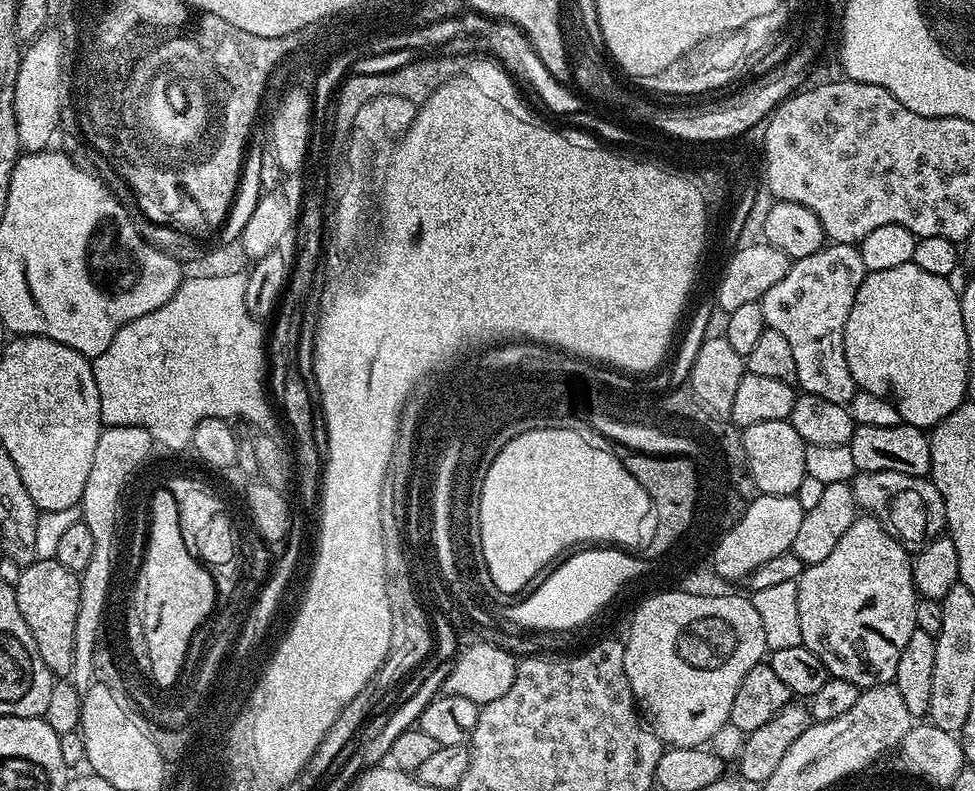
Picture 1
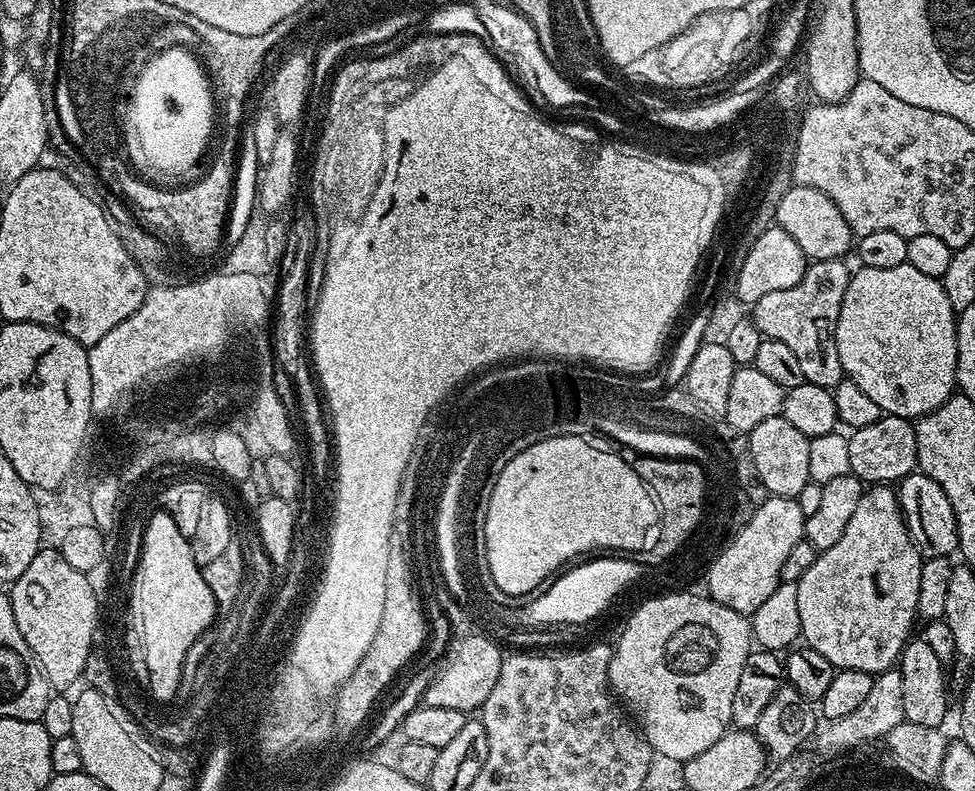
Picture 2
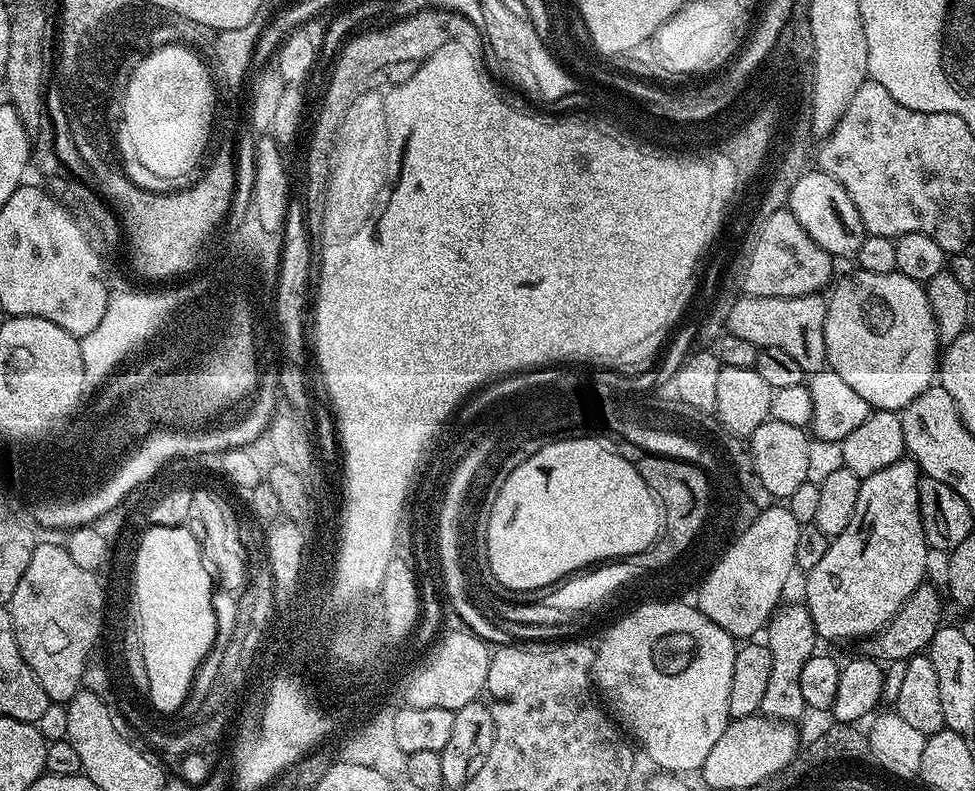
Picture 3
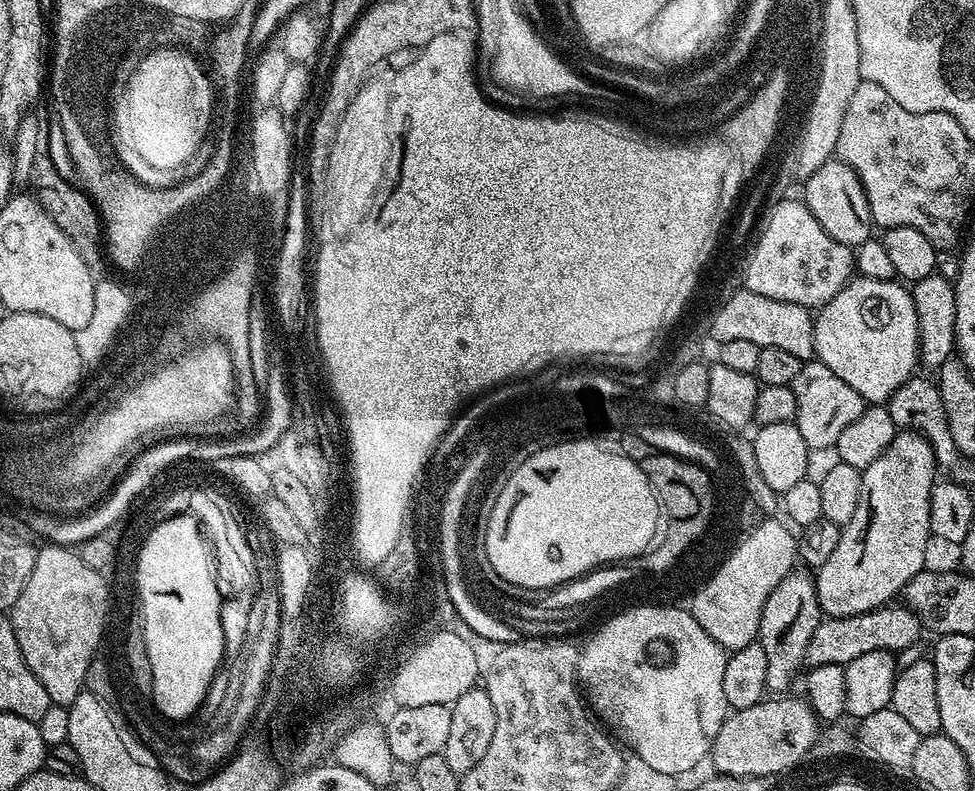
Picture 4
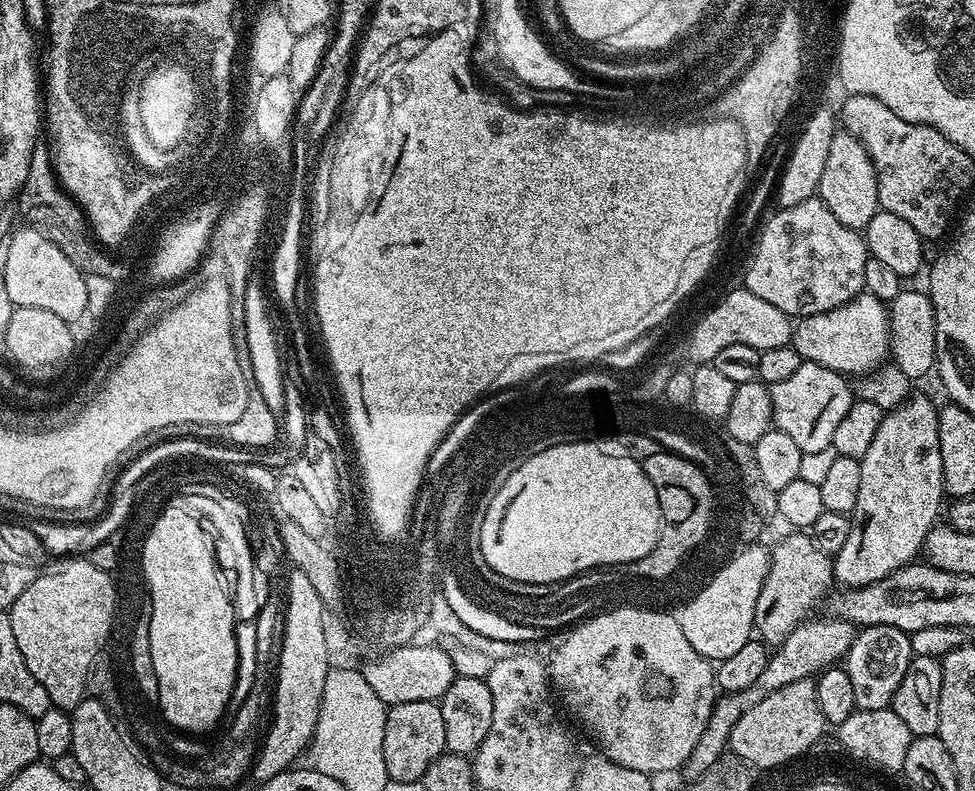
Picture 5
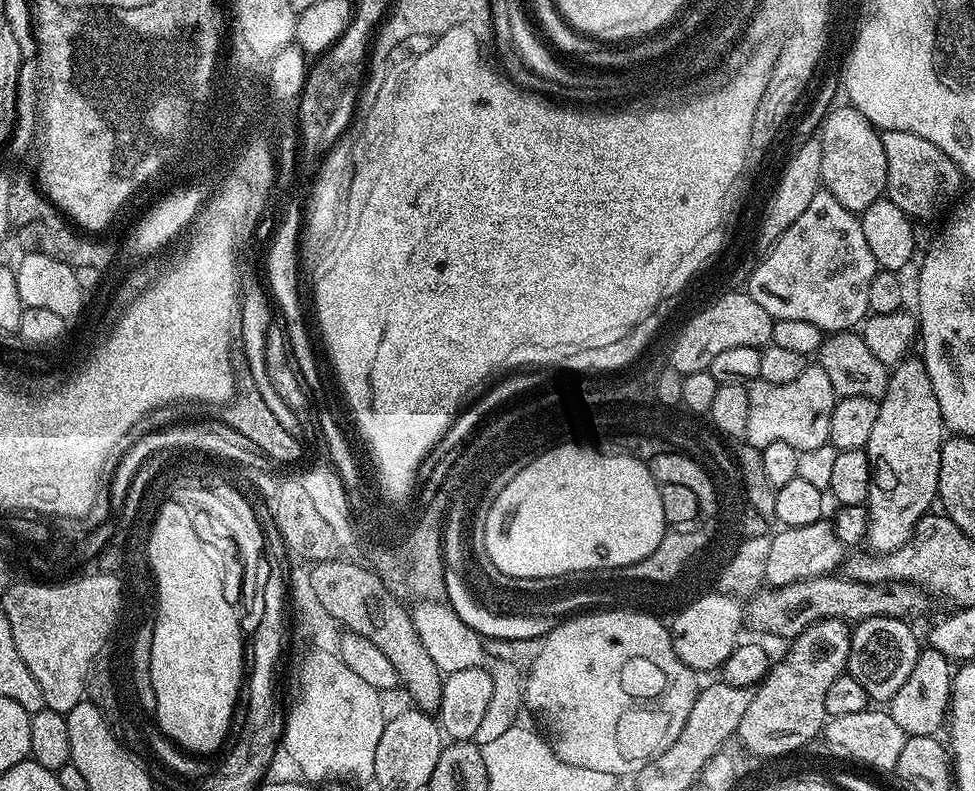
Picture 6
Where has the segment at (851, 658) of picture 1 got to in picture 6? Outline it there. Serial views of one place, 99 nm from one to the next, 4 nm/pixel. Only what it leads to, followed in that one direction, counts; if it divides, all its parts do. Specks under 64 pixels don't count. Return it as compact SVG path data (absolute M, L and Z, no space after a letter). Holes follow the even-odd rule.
M912 359L901 360L889 371L888 389L878 402L878 422L874 422L866 449L868 465L872 467L872 483L868 485L866 499L866 544L876 554L901 548L921 518L929 515L931 508L928 507L938 500L940 448L946 439L946 429L924 361Z

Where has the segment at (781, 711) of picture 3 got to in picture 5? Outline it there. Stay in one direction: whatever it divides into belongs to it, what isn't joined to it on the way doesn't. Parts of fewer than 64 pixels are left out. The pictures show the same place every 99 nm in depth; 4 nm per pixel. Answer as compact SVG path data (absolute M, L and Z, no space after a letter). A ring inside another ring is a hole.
M796 530L788 535L792 536L778 541L776 549L771 549L770 563L757 594L754 628L759 639L768 646L779 646L786 642L786 638L790 638L793 630L805 619L804 614L819 602L820 595L822 600L834 584L833 557L824 553L813 537L803 531Z

